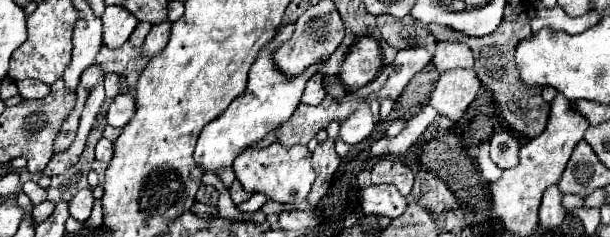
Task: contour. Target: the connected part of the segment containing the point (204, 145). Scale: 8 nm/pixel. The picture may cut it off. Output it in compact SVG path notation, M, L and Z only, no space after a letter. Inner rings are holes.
M286 25L282 27L274 41L268 43L260 53L258 53L258 59L254 61L254 67L250 69L250 77L248 77L248 89L242 97L234 99L230 103L230 107L218 117L214 119L212 123L208 123L200 137L198 137L198 145L196 145L196 151L194 151L194 159L198 165L202 165L206 171L212 171L212 173L218 173L218 169L222 167L230 167L234 157L238 157L244 149L248 149L254 141L262 139L266 133L270 133L274 127L278 127L280 123L286 123L294 109L300 105L300 97L304 93L304 87L308 83L308 79L322 71L326 67L326 61L320 61L312 67L308 67L308 71L304 71L302 75L296 75L296 77L286 77L282 75L282 71L276 67L272 55L274 55L274 47L278 47L278 43L284 43L292 33L290 29L292 25Z

